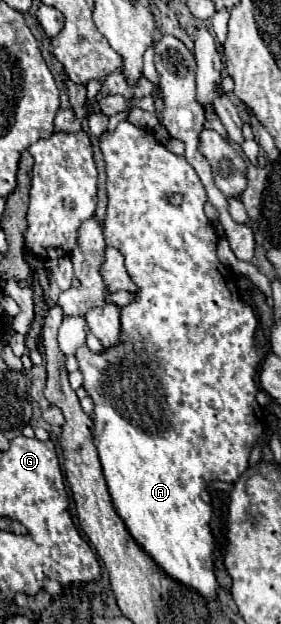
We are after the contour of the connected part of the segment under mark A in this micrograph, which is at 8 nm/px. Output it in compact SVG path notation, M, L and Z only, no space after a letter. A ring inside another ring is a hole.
M121 120L115 130L103 132L99 146L105 156L109 196L103 236L107 246L123 254L127 272L139 290L135 302L121 308L121 344L117 348L103 354L93 354L87 346L77 350L83 386L95 402L93 444L101 458L113 508L135 542L171 580L215 600L219 584L213 574L215 540L209 526L213 508L205 486L207 480L235 482L247 470L251 448L263 436L263 410L253 396L261 390L259 356L253 344L257 316L239 298L237 276L217 258L217 234L203 212L207 194L191 164L159 144L151 130L137 128L127 120ZM171 192L183 194L179 206L169 202ZM129 338L165 338L165 350L161 346L155 352L153 348L137 350L129 346ZM165 384L175 386L173 412L167 404Z

